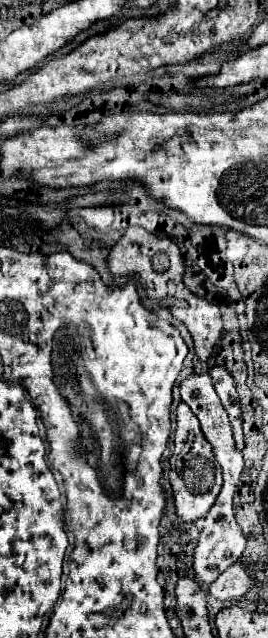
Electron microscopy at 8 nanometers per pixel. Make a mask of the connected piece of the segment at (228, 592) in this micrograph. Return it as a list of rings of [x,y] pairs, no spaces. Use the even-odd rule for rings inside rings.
[[[235,563],[229,569],[225,569],[211,585],[209,585],[209,595],[219,599],[219,601],[227,601],[227,599],[235,599],[239,595],[245,595],[249,591],[249,575],[245,571],[243,565]]]

